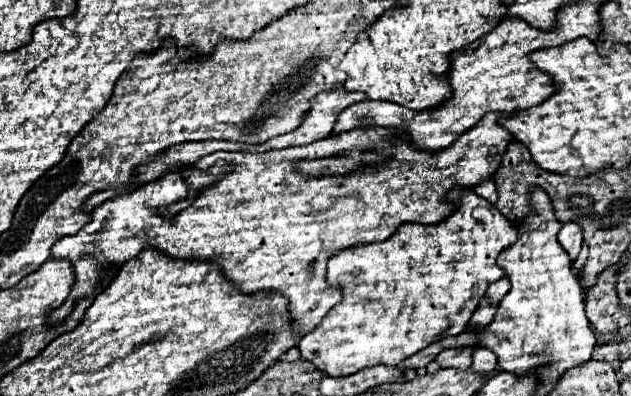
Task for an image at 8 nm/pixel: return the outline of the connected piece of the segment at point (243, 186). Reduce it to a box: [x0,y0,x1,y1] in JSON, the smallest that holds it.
[50,113,514,335]

